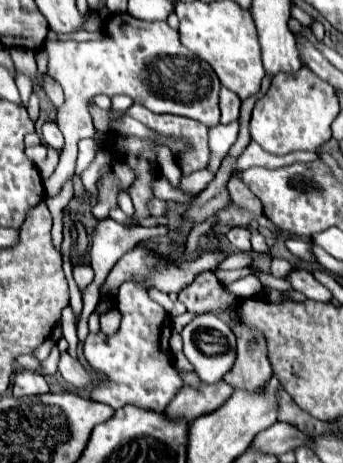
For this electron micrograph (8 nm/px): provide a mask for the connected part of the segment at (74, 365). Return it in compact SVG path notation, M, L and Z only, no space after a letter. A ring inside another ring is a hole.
M62 353L60 355L60 363L58 363L58 371L62 373L62 377L74 385L76 389L84 389L88 385L94 383L94 373L90 373L88 369L84 369L80 365L80 361L76 357L72 357L70 353Z

